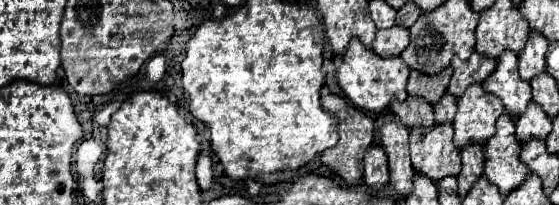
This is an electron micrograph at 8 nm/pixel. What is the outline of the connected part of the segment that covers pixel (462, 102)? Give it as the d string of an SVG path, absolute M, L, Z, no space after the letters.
M472 85L468 91L458 99L458 113L454 119L454 145L462 149L468 143L484 145L496 133L496 121L504 113L504 105L496 95L488 95L482 85Z

